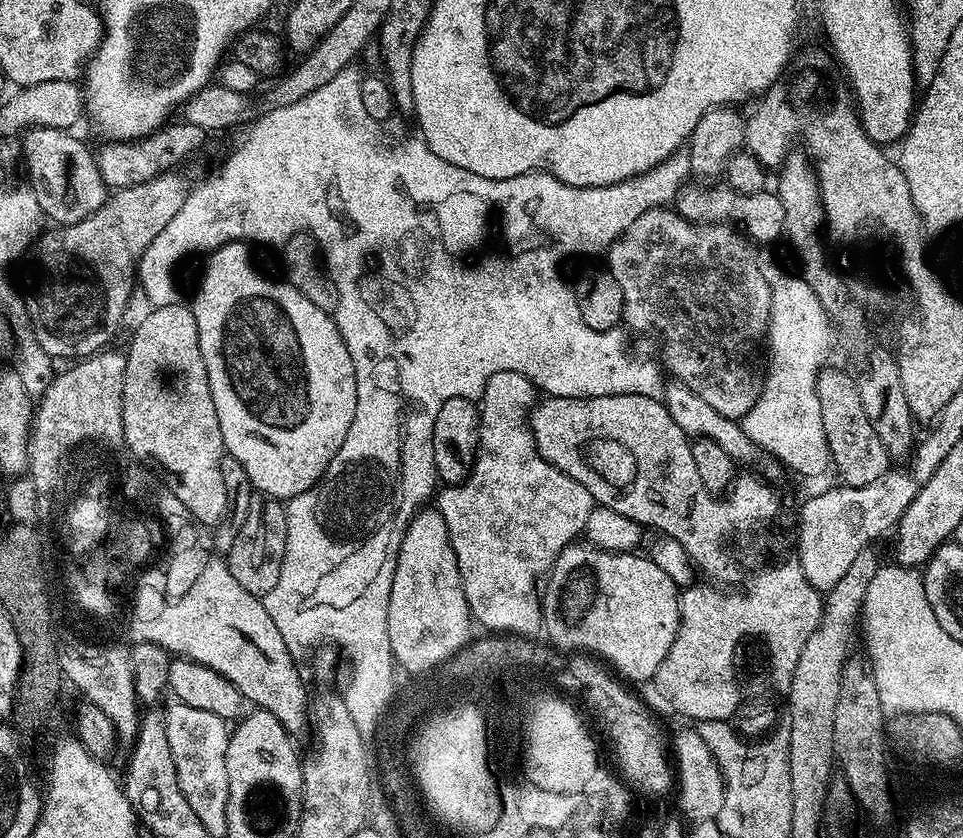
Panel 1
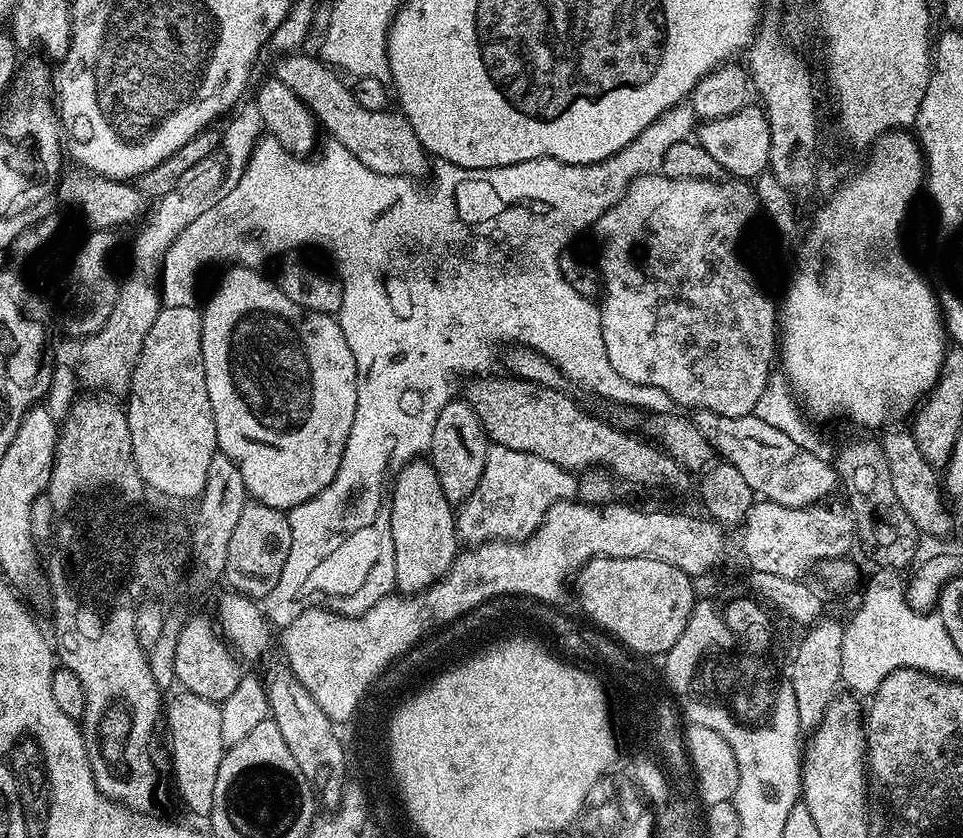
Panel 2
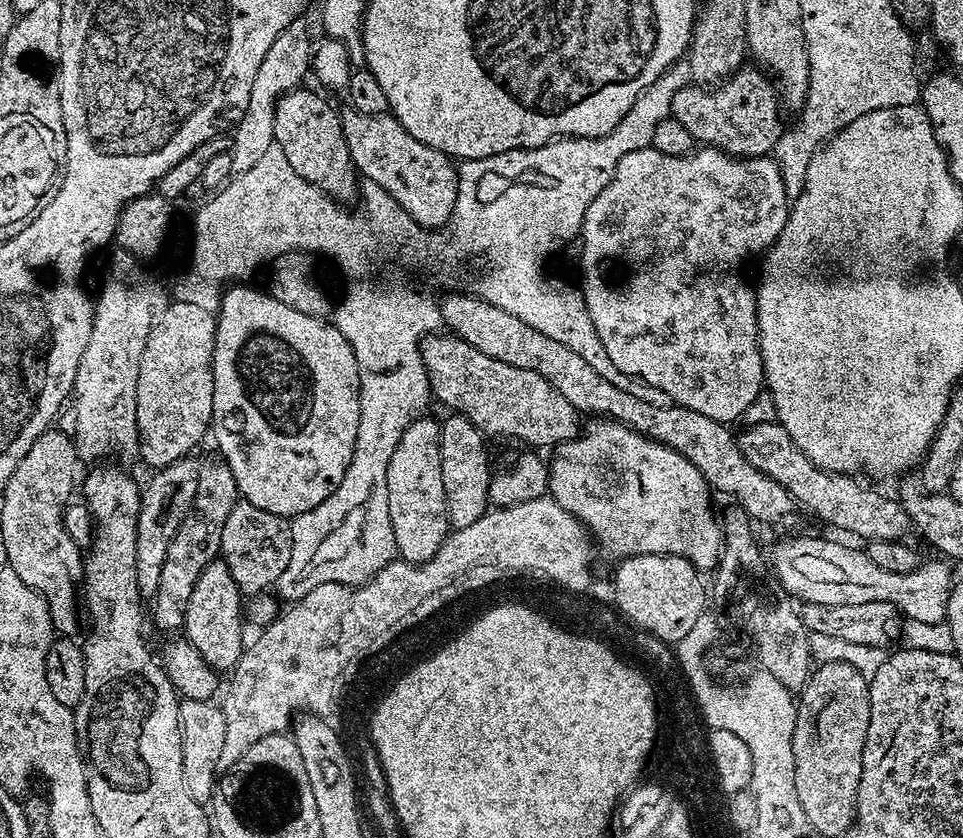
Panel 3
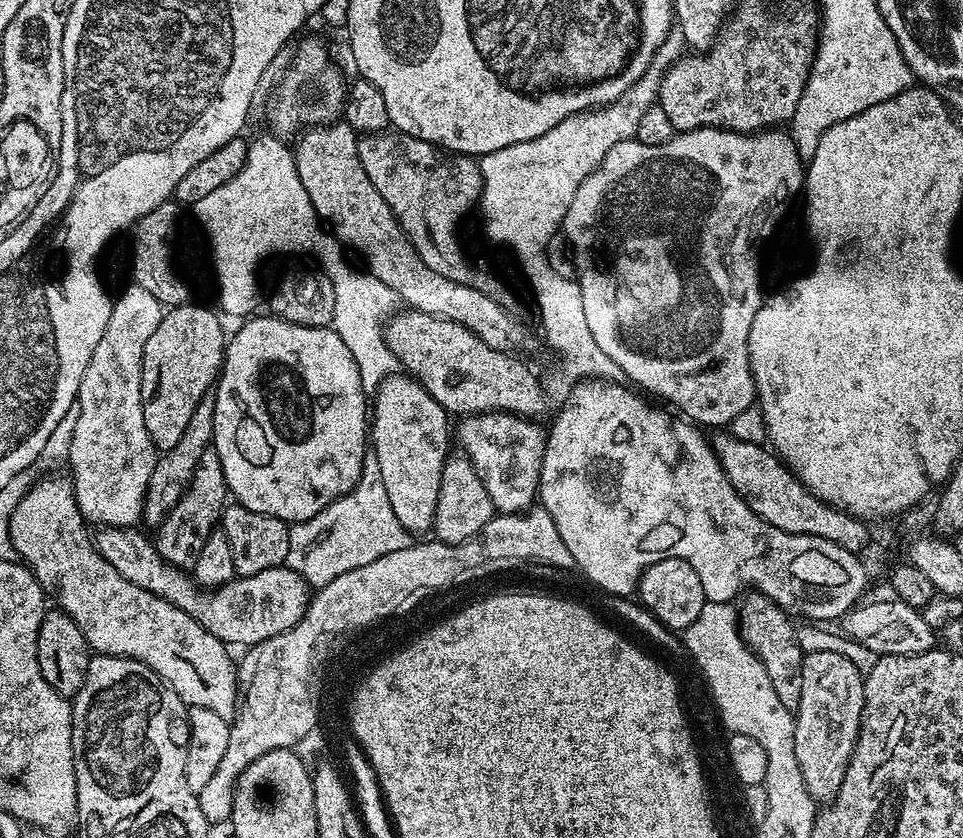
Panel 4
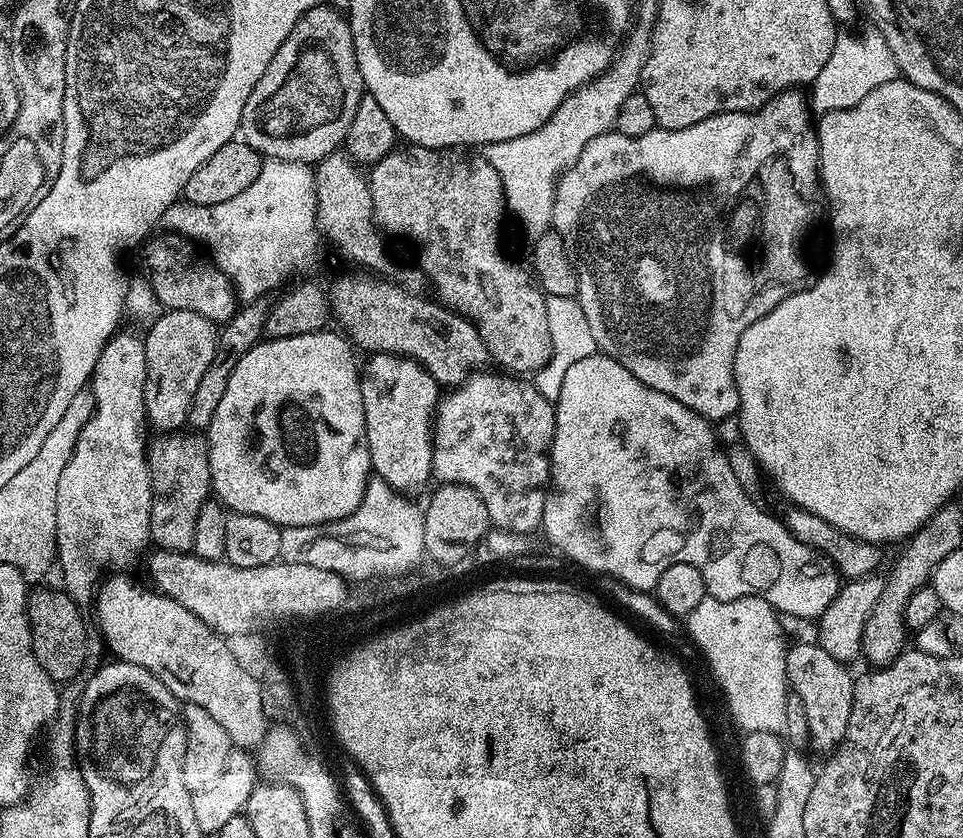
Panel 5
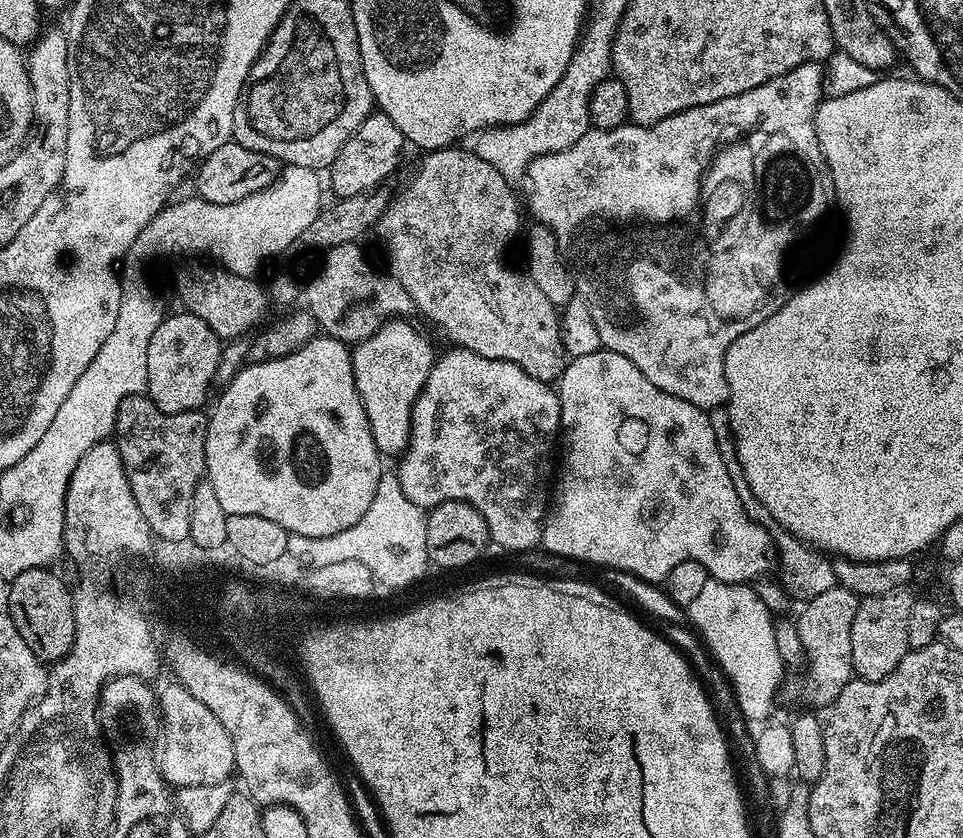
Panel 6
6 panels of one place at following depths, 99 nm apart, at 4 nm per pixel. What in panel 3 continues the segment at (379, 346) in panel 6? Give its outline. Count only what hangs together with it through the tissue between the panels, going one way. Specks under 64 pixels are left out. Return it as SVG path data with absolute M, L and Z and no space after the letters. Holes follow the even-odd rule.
M428 419L415 420L402 434L386 470L390 526L394 526L394 542L399 559L407 564L425 564L434 558L450 531L446 490L442 490L440 424Z

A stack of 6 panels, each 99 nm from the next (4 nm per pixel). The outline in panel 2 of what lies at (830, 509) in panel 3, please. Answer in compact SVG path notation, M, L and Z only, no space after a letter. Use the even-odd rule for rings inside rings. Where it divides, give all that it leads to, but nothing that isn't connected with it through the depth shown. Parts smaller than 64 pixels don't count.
M696 410L690 419L698 434L712 445L715 455L740 471L752 493L765 501L790 508L809 508L827 501L827 496L837 491L836 469L829 461L798 447L782 430L754 415L726 418L710 410Z

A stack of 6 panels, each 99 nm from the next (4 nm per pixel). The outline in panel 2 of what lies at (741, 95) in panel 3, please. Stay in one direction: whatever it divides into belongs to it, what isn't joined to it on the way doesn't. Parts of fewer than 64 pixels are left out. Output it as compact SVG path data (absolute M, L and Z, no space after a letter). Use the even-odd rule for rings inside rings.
M747 106L728 117L703 121L698 128L698 143L704 147L706 154L710 154L710 158L714 158L714 162L718 162L718 166L727 175L728 172L732 175L729 177L752 182L755 181L755 176L769 171L771 126L763 107Z

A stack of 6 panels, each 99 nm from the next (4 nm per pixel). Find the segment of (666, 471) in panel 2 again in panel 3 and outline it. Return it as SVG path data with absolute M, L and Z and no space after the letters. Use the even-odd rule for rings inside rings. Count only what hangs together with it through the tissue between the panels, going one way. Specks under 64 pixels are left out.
M433 334L424 337L420 342L420 353L422 354L422 362L426 366L426 374L428 375L428 384L432 388L433 397L448 407L457 416L464 416L470 421L479 432L483 432L485 437L492 436L509 436L512 440L521 440L524 444L529 444L529 449L540 450L536 448L548 448L559 446L568 440L574 440L582 431L581 413L577 412L574 406L570 406L570 402L566 402L566 398L562 398L562 394L558 394L558 390L554 390L554 386L550 386L550 382L546 382L546 378L542 378L542 374L534 374L534 370L522 370L518 366L510 366L510 362L498 362L494 358L490 358L490 354L482 354L482 350L478 350L474 346L470 346L470 342L461 340L455 334Z

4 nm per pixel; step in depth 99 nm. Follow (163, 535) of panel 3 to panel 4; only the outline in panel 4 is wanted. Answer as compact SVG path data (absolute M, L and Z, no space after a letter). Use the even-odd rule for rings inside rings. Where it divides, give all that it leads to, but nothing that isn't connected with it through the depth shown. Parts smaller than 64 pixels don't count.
M213 391L206 393L202 401L198 402L194 408L194 413L190 414L189 423L185 433L182 434L181 441L172 447L168 452L161 453L157 459L154 470L151 472L150 482L147 486L147 494L144 495L143 514L141 519L146 525L152 528L159 527L165 517L181 498L182 493L188 487L193 474L203 461L204 452L210 446L214 430L214 402L216 396Z

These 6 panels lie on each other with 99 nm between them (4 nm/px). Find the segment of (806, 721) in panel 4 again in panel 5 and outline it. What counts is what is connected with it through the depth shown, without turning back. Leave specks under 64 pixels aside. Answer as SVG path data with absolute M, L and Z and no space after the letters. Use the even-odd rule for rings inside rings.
M818 642L793 643L786 651L786 674L789 689L794 691L803 702L806 720L809 723L811 749L831 753L843 740L849 724L850 706L853 705L852 674L841 661L836 660Z

